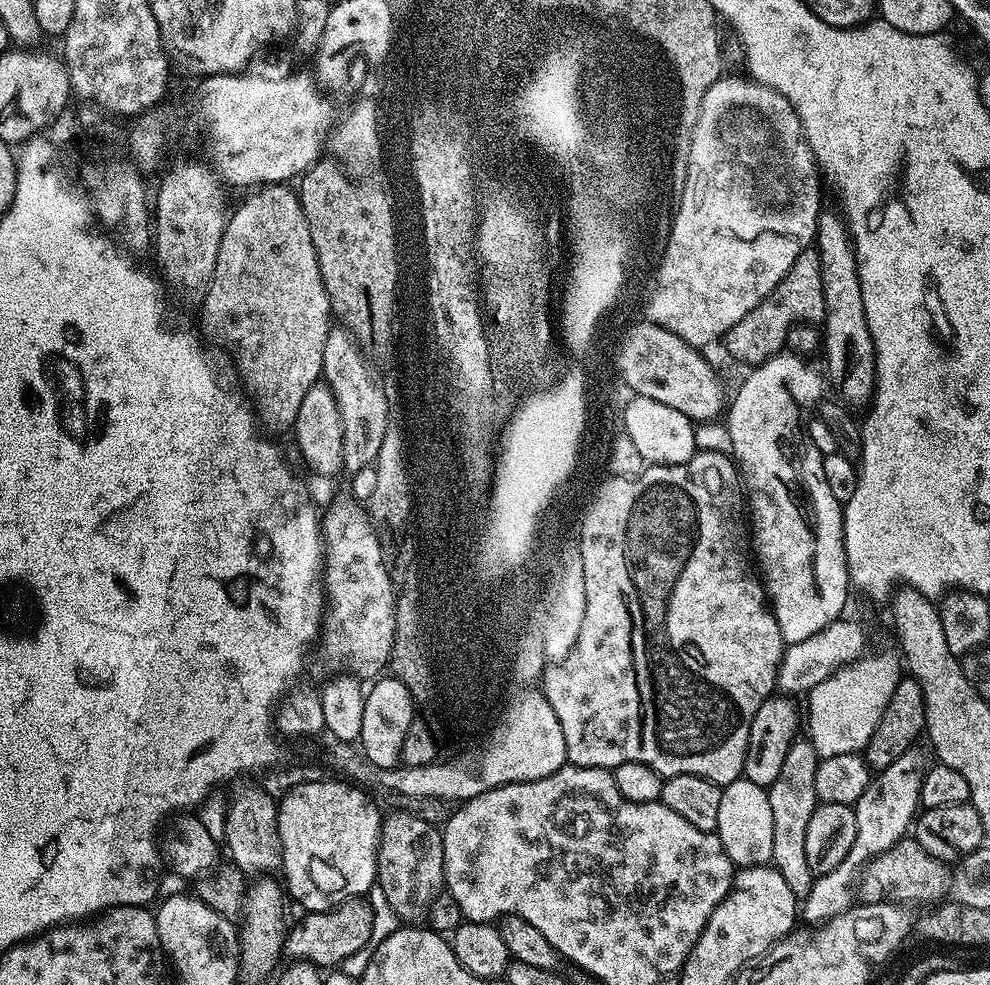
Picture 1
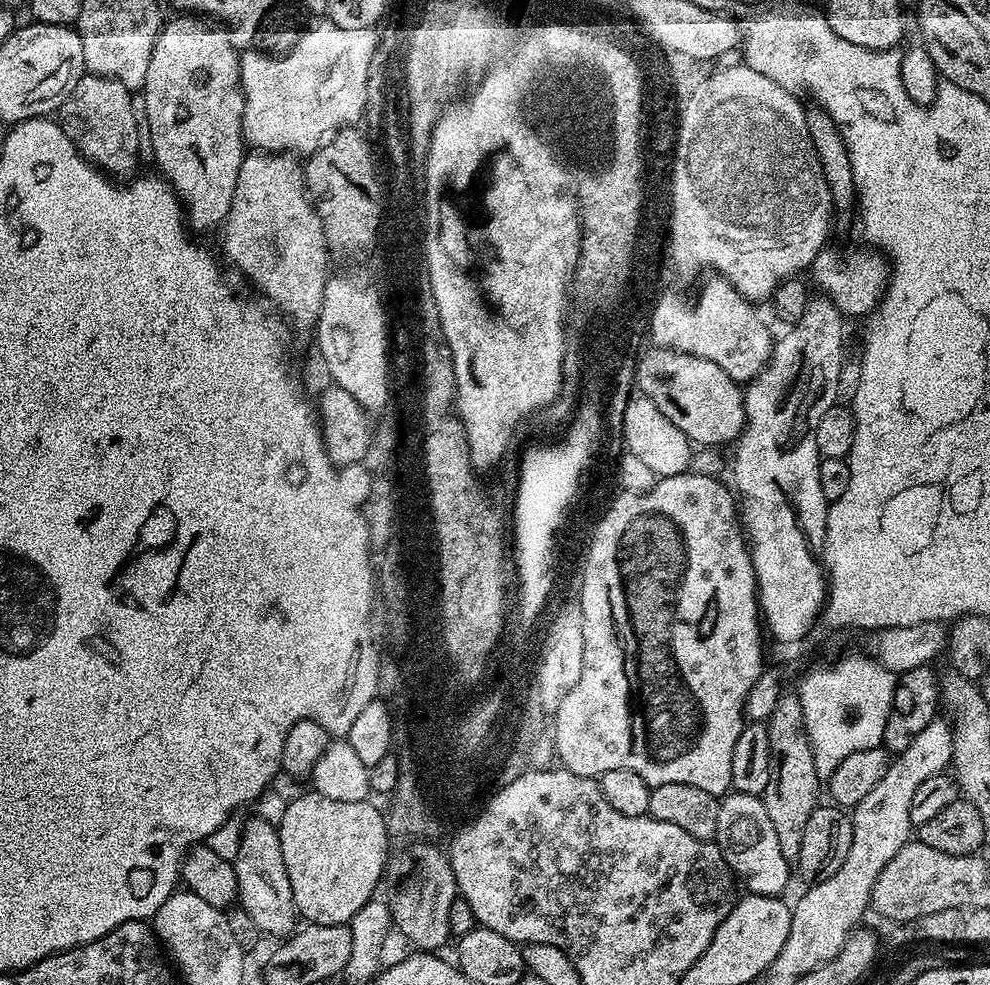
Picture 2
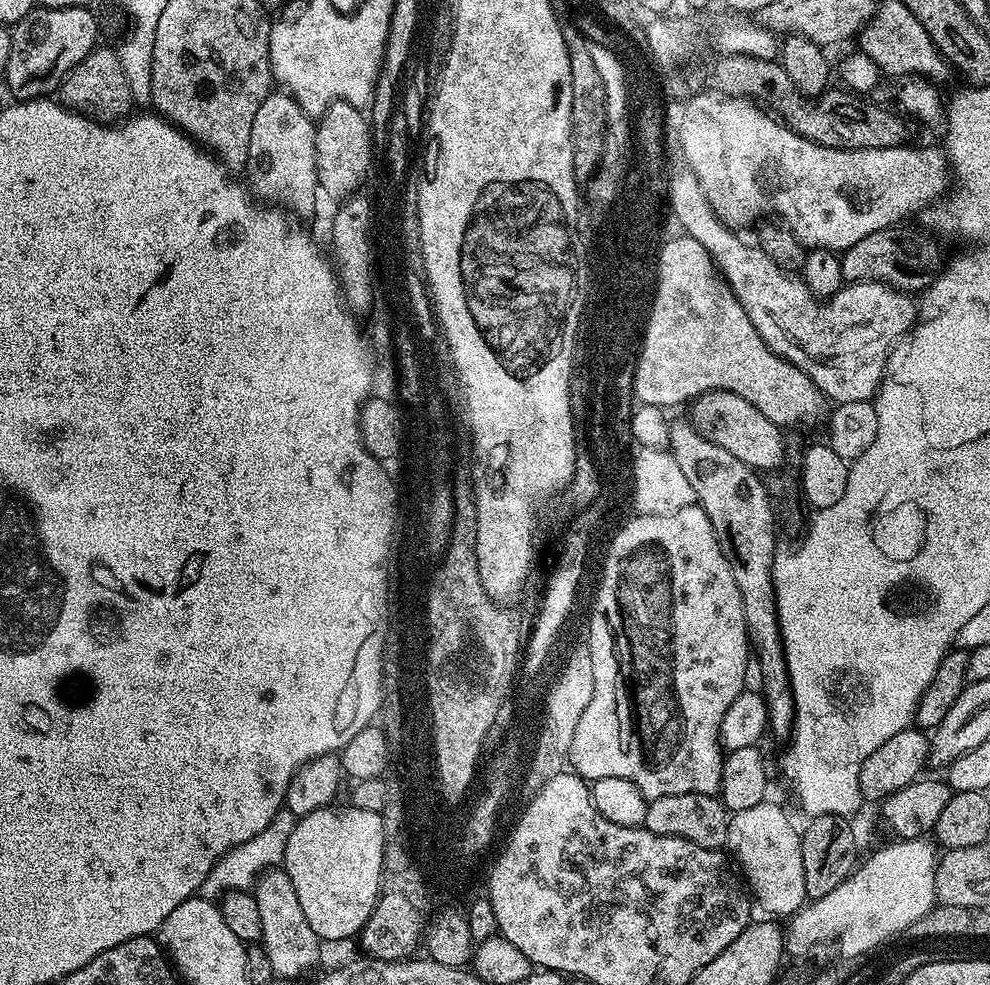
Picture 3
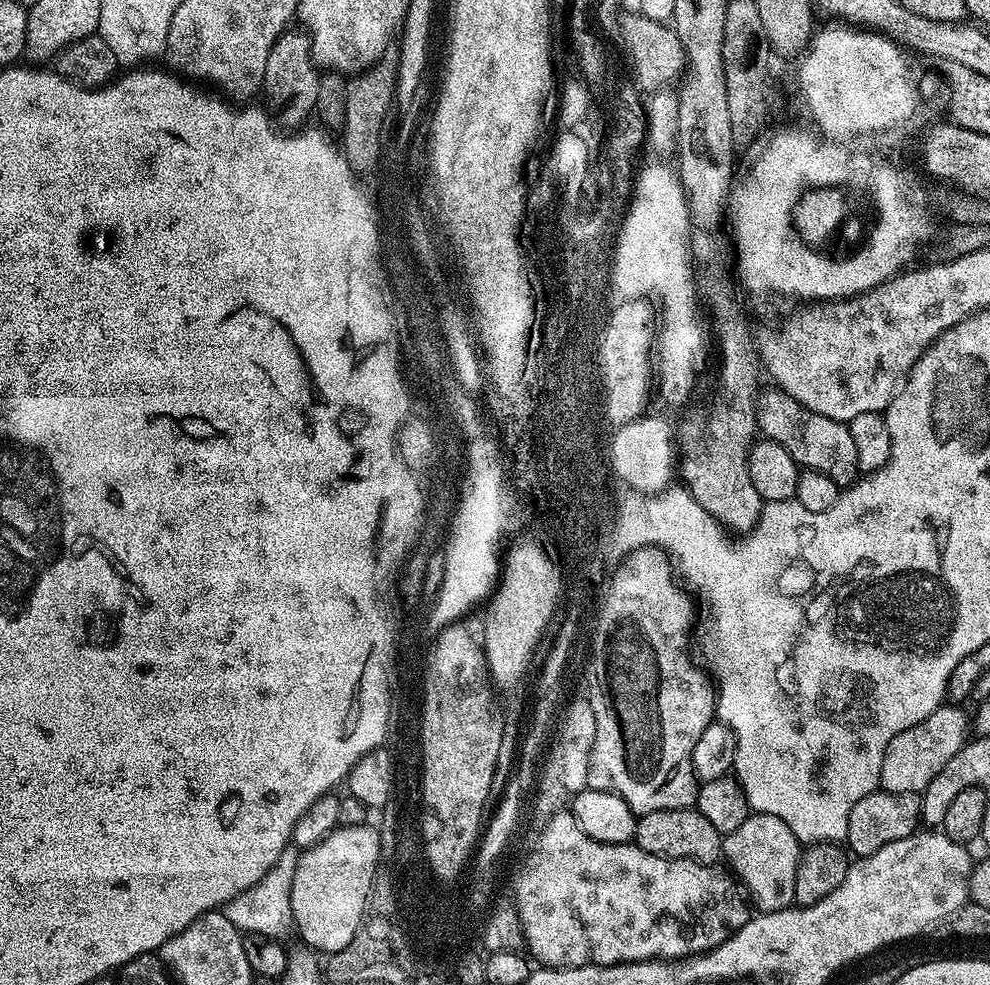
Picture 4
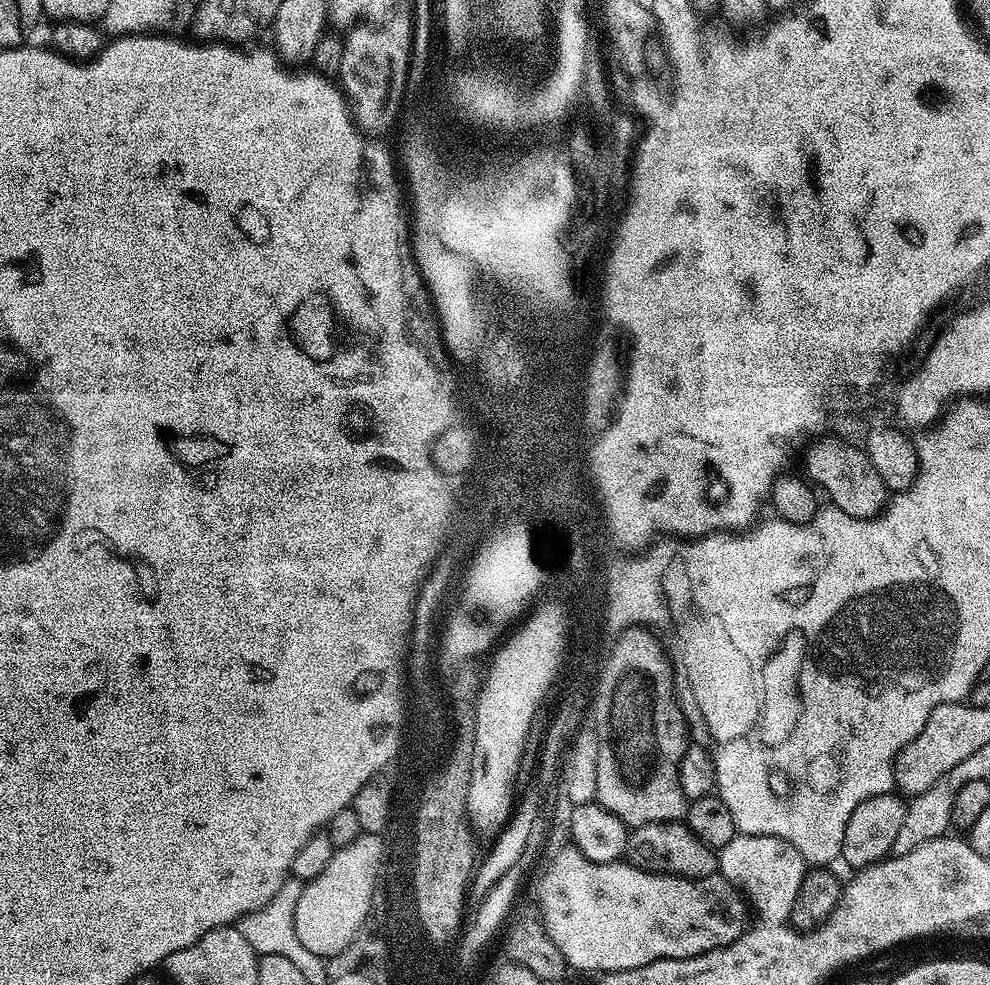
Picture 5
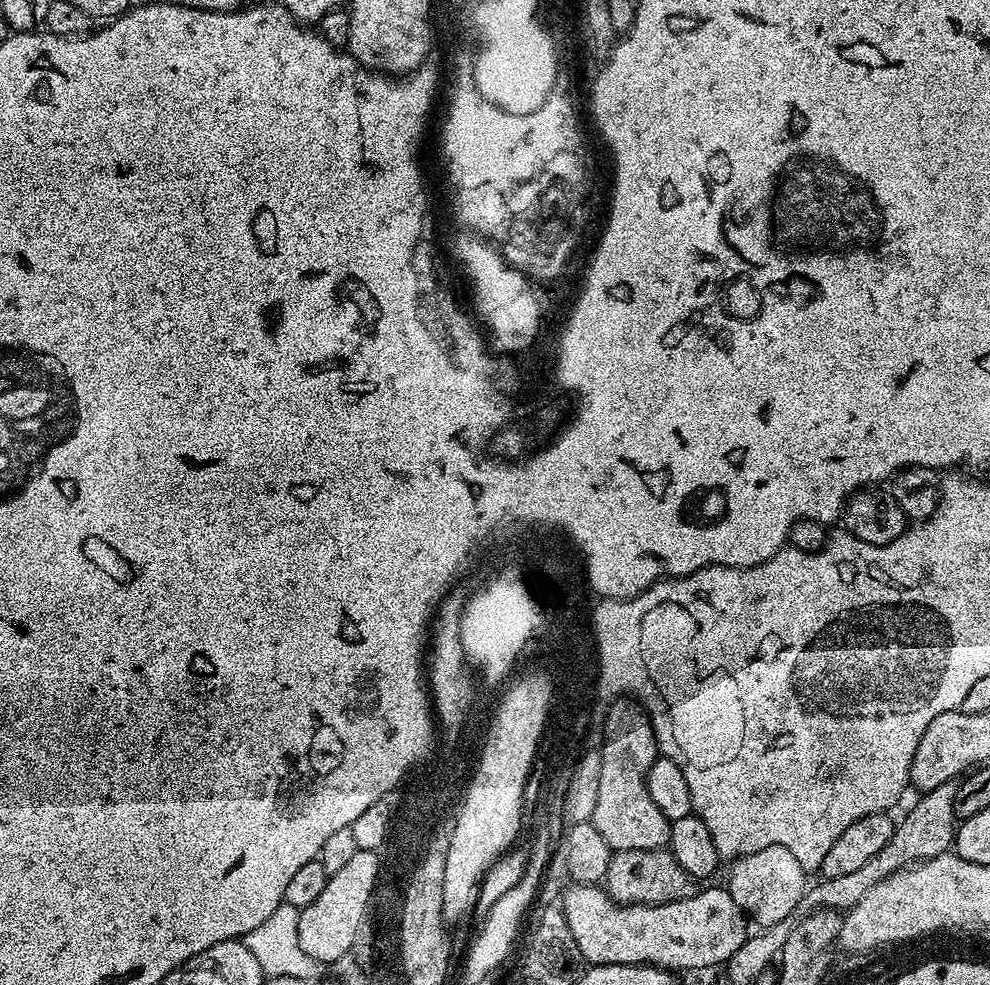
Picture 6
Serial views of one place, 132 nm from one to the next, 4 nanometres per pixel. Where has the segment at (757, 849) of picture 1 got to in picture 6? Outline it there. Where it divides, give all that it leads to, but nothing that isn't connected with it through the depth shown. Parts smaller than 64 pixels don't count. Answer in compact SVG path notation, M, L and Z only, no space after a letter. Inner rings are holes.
M766 846L766 850L754 850L754 854L746 854L731 861L726 887L728 893L738 902L738 906L753 925L761 929L774 926L778 922L789 919L800 906L809 877L802 870L798 858L786 850L786 846Z

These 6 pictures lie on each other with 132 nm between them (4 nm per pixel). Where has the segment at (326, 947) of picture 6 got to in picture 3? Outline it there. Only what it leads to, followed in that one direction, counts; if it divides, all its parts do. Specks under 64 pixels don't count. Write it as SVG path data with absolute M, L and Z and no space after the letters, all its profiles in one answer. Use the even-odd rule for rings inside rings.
M351 806L336 807L314 810L314 814L306 814L297 819L289 842L286 843L282 863L290 882L294 882L294 890L298 894L302 914L306 914L306 922L310 922L310 930L314 930L314 934L318 934L324 942L348 940L351 936L353 939L363 930L364 923L370 918L380 898L379 875L382 874L385 856L381 813L358 810Z

